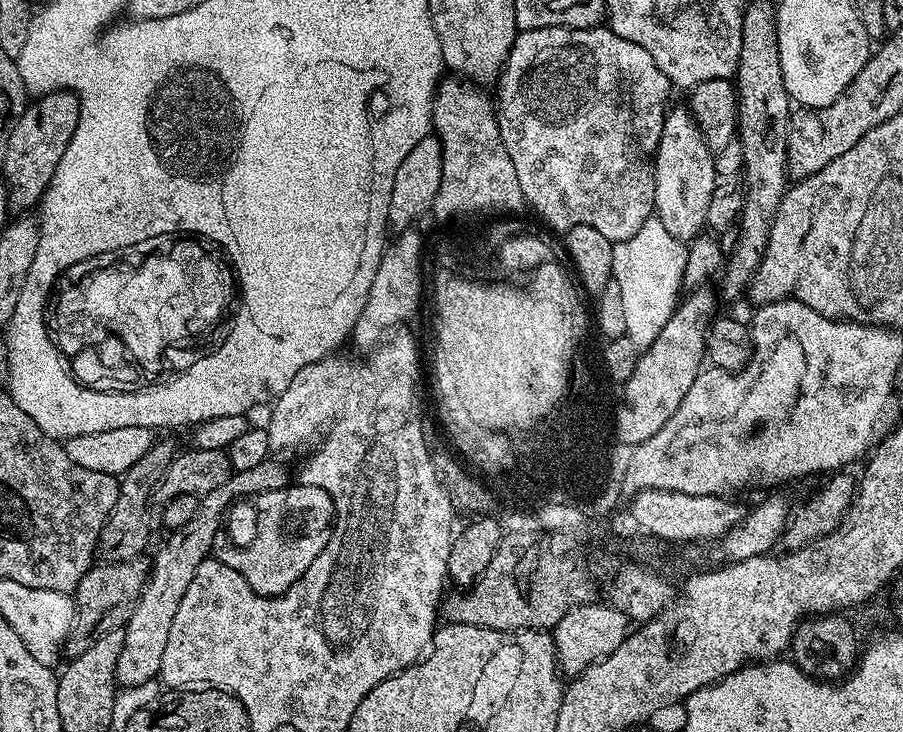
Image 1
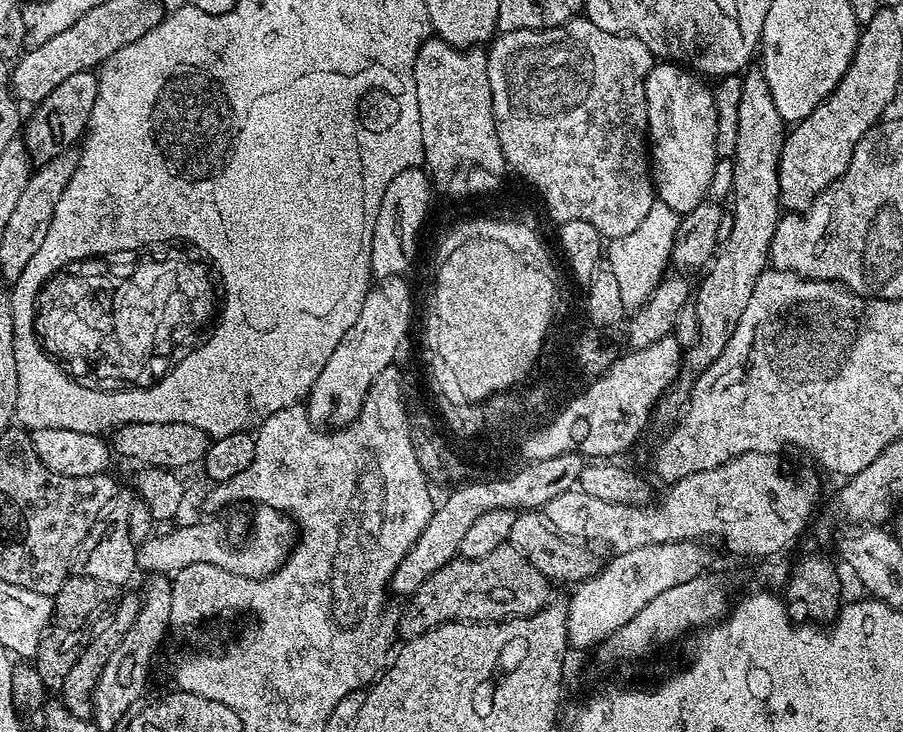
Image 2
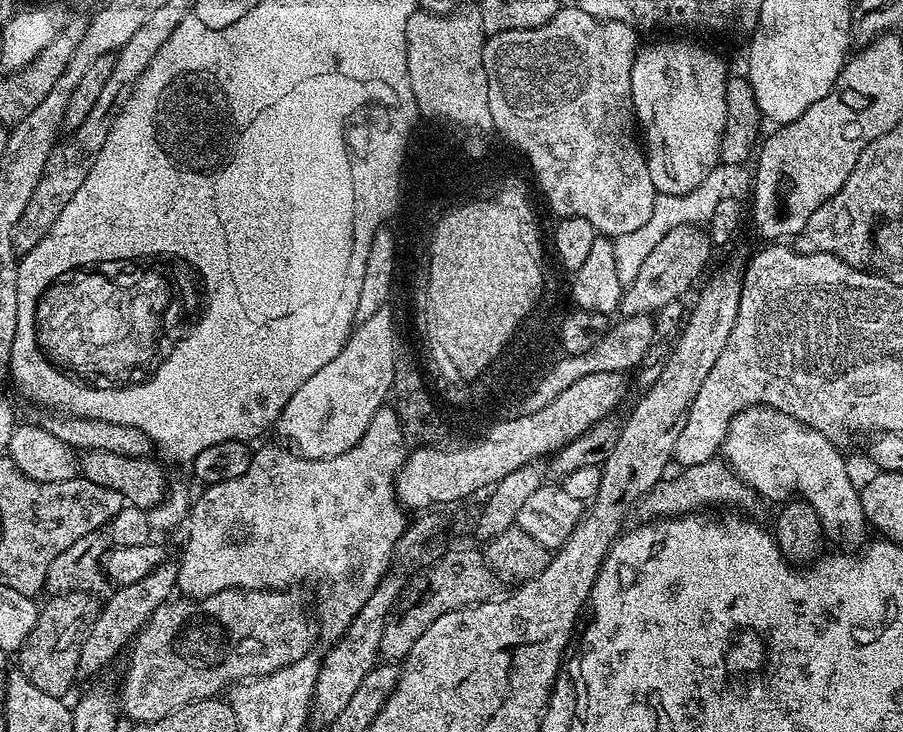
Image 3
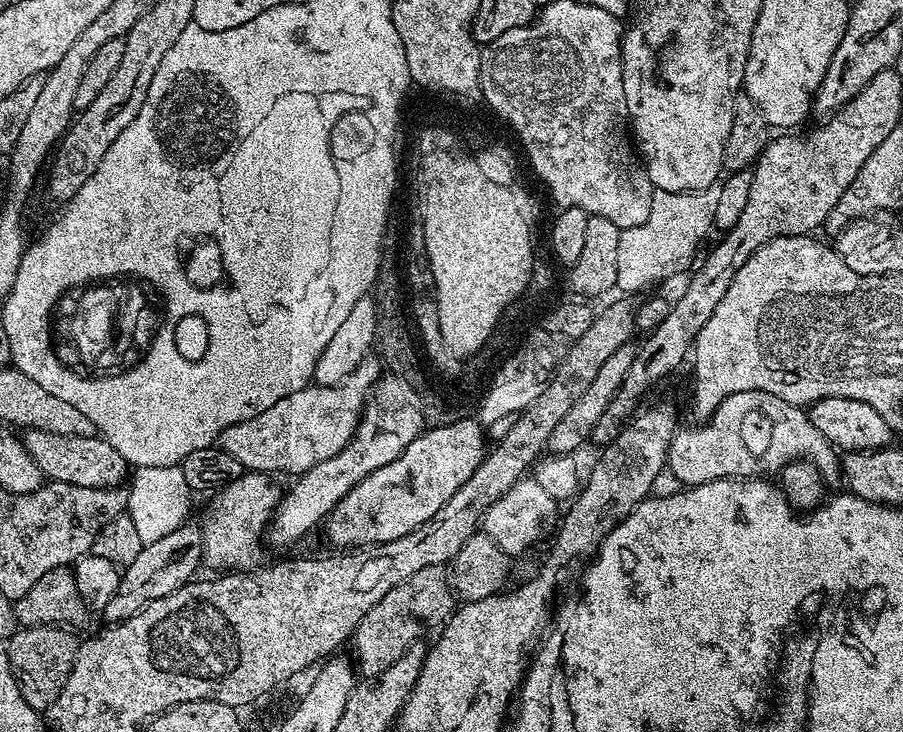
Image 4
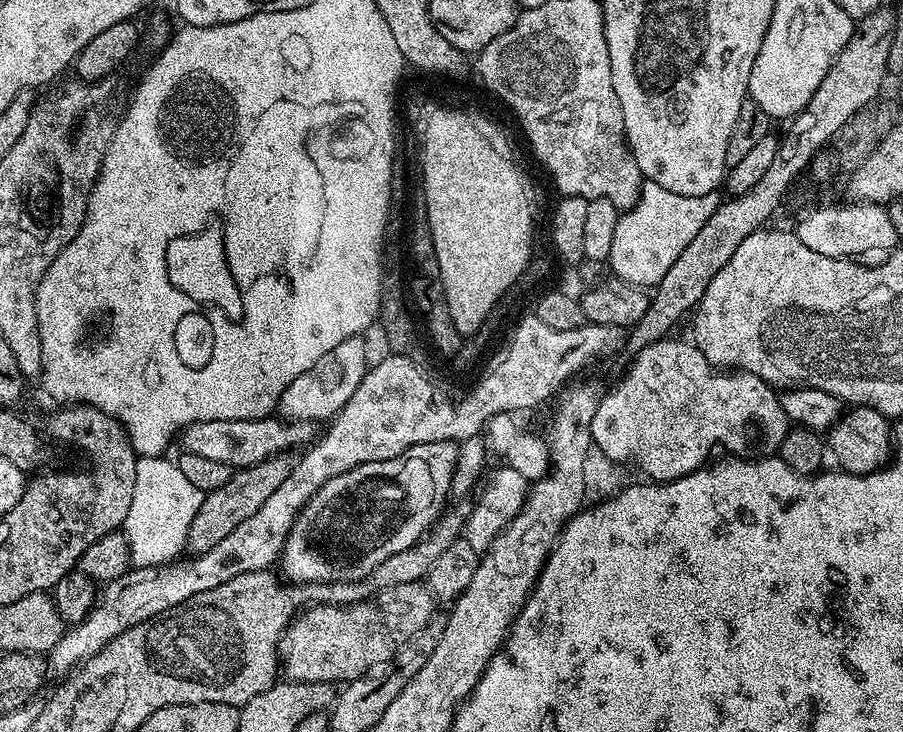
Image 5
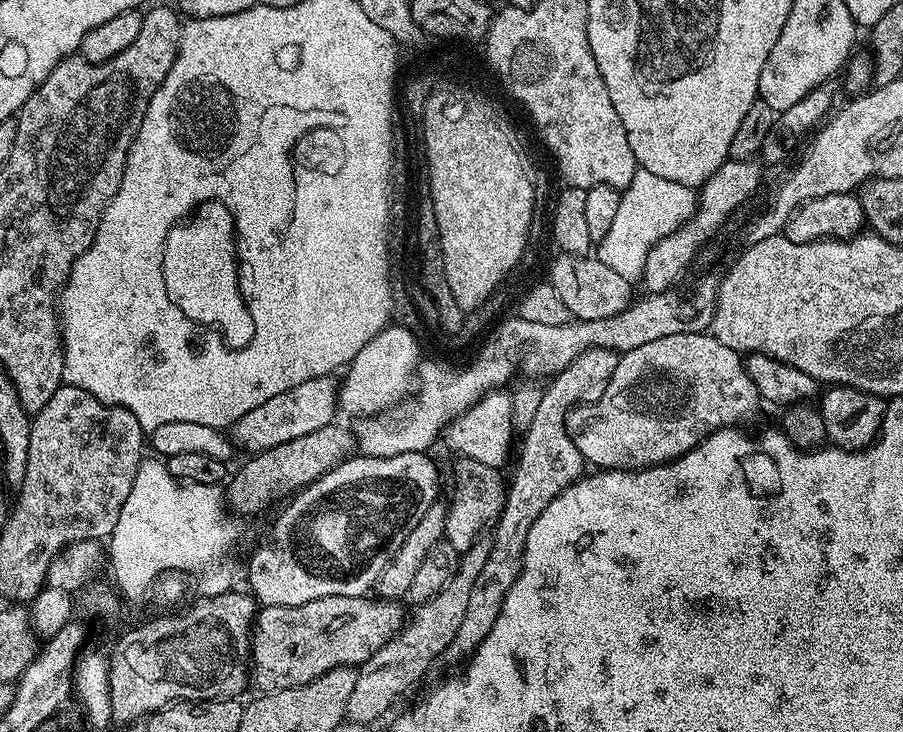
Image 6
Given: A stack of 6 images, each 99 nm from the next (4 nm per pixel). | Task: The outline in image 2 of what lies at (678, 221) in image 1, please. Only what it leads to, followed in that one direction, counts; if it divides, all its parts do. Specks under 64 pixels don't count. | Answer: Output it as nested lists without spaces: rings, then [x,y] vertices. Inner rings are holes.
[[[675,62],[653,63],[646,78],[646,114],[650,141],[650,167],[659,203],[678,214],[705,203],[716,169],[718,118],[712,88],[697,73]]]

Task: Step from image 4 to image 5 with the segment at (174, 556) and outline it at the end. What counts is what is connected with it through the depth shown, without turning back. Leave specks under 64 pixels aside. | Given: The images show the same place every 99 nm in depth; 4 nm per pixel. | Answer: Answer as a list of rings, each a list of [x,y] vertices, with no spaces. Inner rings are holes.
[[[279,452],[277,456],[258,462],[254,466],[233,471],[230,482],[226,482],[226,486],[218,486],[218,490],[207,493],[202,506],[198,506],[198,514],[194,514],[194,522],[190,522],[187,551],[199,554],[218,546],[218,542],[222,542],[222,538],[226,538],[230,530],[246,522],[246,518],[256,513],[262,502],[266,502],[266,498],[270,498],[270,494],[274,494],[274,490],[278,490],[282,482],[286,482],[286,477],[290,470],[294,470],[296,462],[297,457],[292,452]]]

